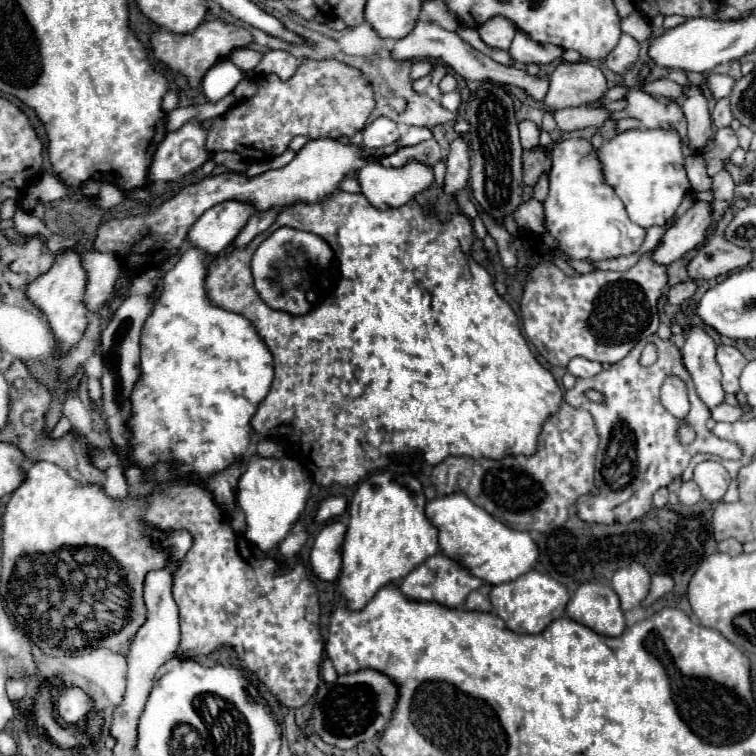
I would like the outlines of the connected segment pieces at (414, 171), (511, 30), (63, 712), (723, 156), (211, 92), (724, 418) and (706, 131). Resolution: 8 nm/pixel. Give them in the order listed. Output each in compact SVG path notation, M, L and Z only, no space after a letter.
M410 162L404 168L368 164L360 168L356 178L360 182L362 194L378 210L404 206L416 194L426 190L434 180L432 168L418 162Z
M492 18L486 24L482 24L478 28L478 34L482 38L482 42L492 48L492 50L508 50L514 34L516 34L516 26L512 22L508 22L506 18Z
M62 688L58 696L58 714L68 724L78 724L92 710L94 702L80 688Z
M732 126L720 128L714 136L714 156L720 160L728 160L730 154L738 148L738 136Z
M222 60L218 64L214 64L204 80L202 80L202 90L204 90L204 96L210 100L210 102L216 102L224 96L228 96L244 78L244 72L234 66L230 60Z
M726 402L712 410L712 418L716 422L736 422L736 420L740 420L740 416L742 416L742 410L736 406L728 406Z
M688 86L684 96L686 96L686 100L682 100L682 110L688 120L690 146L696 150L704 150L706 142L712 136L710 100L700 86Z

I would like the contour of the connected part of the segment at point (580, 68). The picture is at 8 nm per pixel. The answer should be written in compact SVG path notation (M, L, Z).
M562 62L550 74L550 90L544 98L548 110L584 106L608 90L604 74L590 62Z

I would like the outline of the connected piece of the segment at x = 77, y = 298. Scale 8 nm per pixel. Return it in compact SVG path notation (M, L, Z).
M76 248L60 252L54 266L28 286L28 298L46 314L50 328L58 340L60 352L68 352L82 338L88 326L88 316L86 316L88 308L84 302L86 286L88 286L88 274L82 264L82 252L78 252Z

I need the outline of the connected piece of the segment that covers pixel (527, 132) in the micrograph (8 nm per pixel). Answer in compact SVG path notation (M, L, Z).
M520 120L520 122L518 122L518 128L520 128L522 148L536 148L536 146L538 146L540 128L538 128L532 120Z

